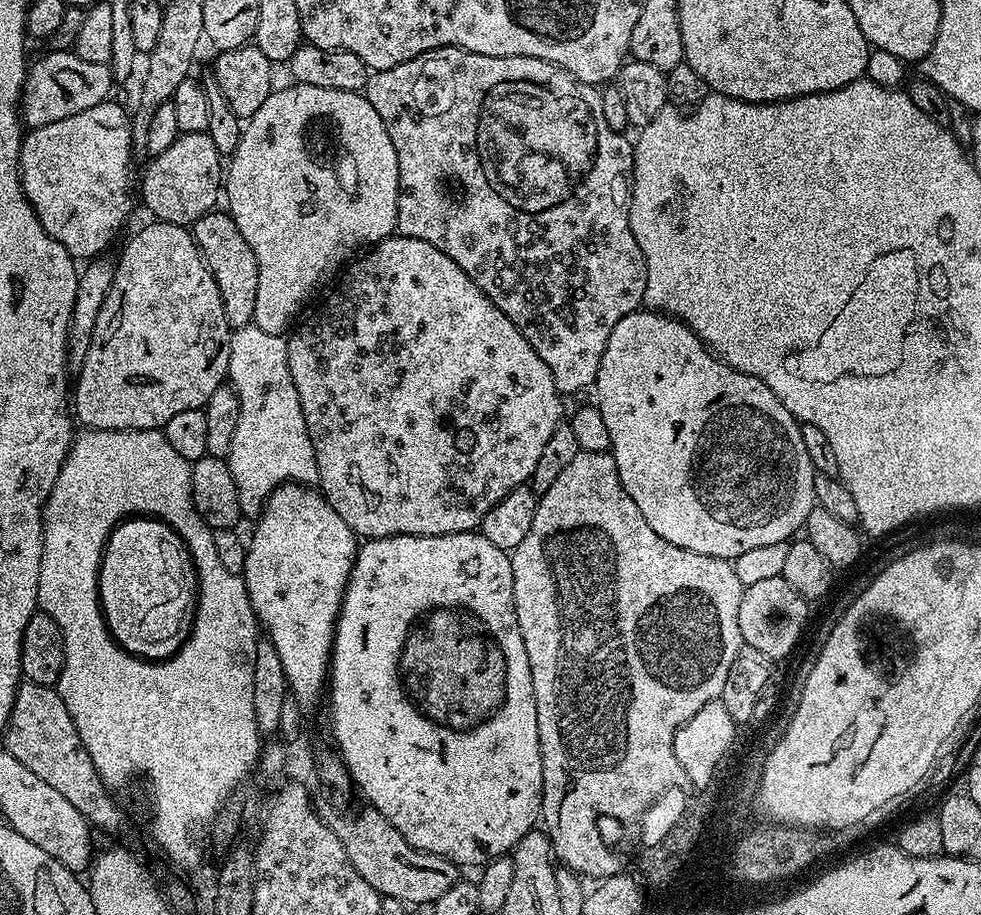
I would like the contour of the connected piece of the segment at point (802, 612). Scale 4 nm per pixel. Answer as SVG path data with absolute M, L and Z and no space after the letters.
M783 576L765 578L763 582L754 582L754 586L744 589L742 602L738 606L738 626L741 641L754 650L762 650L768 659L779 662L796 648L800 635L804 632L804 623L808 620L809 601L790 586Z

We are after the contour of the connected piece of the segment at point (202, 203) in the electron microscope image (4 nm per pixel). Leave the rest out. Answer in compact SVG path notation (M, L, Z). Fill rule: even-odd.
M185 132L177 140L175 140L167 150L162 150L162 154L151 157L147 161L148 169L144 172L144 181L139 181L138 192L144 195L144 204L153 212L155 219L157 221L163 222L165 224L183 224L185 226L191 226L195 224L198 218L202 218L206 213L213 211L217 207L216 199L221 199L222 196L222 154L218 150L218 146L214 146L214 138L210 138L207 132Z

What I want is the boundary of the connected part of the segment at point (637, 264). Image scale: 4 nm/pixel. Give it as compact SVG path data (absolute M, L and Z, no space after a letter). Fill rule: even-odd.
M435 48L426 54L418 54L418 58L410 58L410 62L402 62L398 66L390 66L389 68L381 68L373 71L369 75L368 80L364 84L362 94L370 102L370 106L374 106L374 110L378 110L378 118L382 118L382 122L386 126L386 134L390 134L390 142L394 142L394 154L398 154L398 218L396 219L396 232L406 238L422 238L422 242L430 242L430 246L438 246L438 250L442 250L442 254L446 254L446 258L454 258L454 262L458 262L458 266L462 266L462 270L466 270L468 277L474 282L474 286L478 286L478 290L482 290L490 298L490 302L494 302L494 306L498 306L498 310L502 310L502 314L506 314L506 318L510 318L510 322L514 322L514 326L518 326L518 330L522 330L522 334L530 342L530 346L534 346L534 350L538 354L538 358L542 358L542 362L546 362L546 366L550 366L550 370L554 374L554 386L562 394L568 392L580 392L583 388L591 389L596 382L596 375L600 369L602 362L602 354L606 350L606 342L610 342L610 334L614 330L614 326L618 326L618 322L622 322L622 318L626 318L630 313L637 311L643 305L644 295L646 294L646 258L642 254L642 250L638 246L638 242L634 238L634 234L628 225L628 202L632 198L632 167L634 166L634 154L632 153L634 144L631 139L627 140L624 132L615 132L610 130L610 125L606 122L606 114L602 114L602 98L600 97L601 89L595 84L587 84L582 82L574 74L570 74L562 66L558 66L549 60L542 58L530 58L529 56L491 56L490 54L474 54L465 48ZM494 86L494 92L500 90L500 98L506 98L506 122L510 122L514 126L514 130L520 132L520 154L524 154L524 166L512 168L510 172L500 172L506 180L506 196L500 196L506 204L504 206L484 206L478 204L480 198L476 202L472 200L460 200L454 195L454 189L448 186L448 172L452 172L452 160L454 160L454 148L458 140L472 140L472 132L474 132L474 124L476 124L476 114L478 114L478 106L482 96L486 94L488 88Z

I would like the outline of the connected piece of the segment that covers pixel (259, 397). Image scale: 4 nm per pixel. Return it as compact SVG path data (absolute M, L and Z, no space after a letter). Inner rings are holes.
M251 323L244 328L237 328L232 332L230 338L230 362L228 363L227 379L230 386L238 394L238 402L240 403L240 413L238 414L238 426L234 429L234 442L230 442L230 454L226 457L230 474L234 474L234 486L238 486L238 498L240 499L241 517L251 518L259 517L260 512L264 509L264 504L268 501L268 495L281 484L303 484L312 486L319 481L318 462L314 454L314 446L310 442L310 434L306 430L306 418L302 414L302 402L298 398L298 390L294 386L294 378L290 374L290 366L288 365L288 341L284 336L278 334L266 334L266 330L256 327Z

